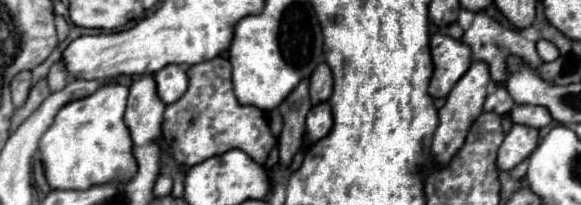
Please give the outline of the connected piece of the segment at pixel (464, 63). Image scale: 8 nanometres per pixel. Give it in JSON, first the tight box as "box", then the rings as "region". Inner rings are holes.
{"box":[428,33,472,97],"region":[[[434,33],[430,37],[430,49],[434,61],[434,75],[428,93],[432,97],[446,97],[456,81],[470,69],[472,53],[466,43],[442,33]]]}

